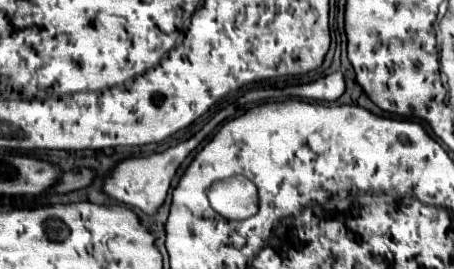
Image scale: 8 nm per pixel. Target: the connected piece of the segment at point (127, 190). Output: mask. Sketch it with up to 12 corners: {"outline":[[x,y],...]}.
{"outline":[[228,105],[194,137],[132,155],[102,181],[118,203],[156,215],[178,165],[233,117]]}

